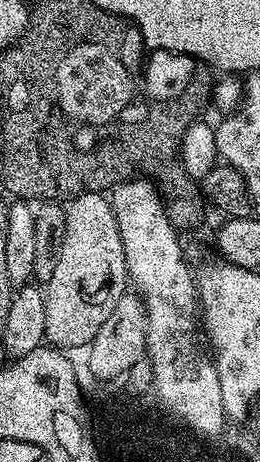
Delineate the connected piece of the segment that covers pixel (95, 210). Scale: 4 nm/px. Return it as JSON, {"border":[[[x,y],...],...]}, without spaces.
{"border":[[[105,193],[81,194],[65,203],[64,244],[60,244],[60,256],[56,260],[56,269],[52,271],[52,280],[44,284],[44,328],[45,341],[55,348],[71,352],[77,346],[89,347],[90,342],[100,332],[104,320],[112,316],[118,302],[128,290],[126,257],[120,240],[120,228],[116,224],[114,209]]]}

